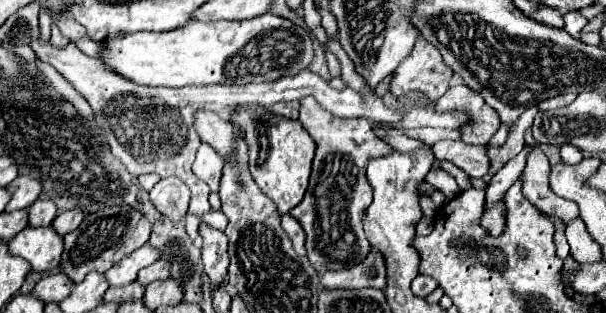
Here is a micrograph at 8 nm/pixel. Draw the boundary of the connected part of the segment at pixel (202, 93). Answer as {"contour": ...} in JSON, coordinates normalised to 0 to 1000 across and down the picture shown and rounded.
{"contour":[[[58,128],[51,141],[58,173],[68,198],[84,204],[94,230],[101,230],[124,288],[150,332],[157,390],[170,409],[177,454],[183,466],[186,498],[210,537],[210,550],[229,562],[243,550],[256,550],[266,569],[276,562],[295,562],[315,607],[315,652],[312,677],[322,690],[335,690],[348,671],[345,652],[345,594],[332,581],[318,543],[315,524],[322,511],[322,486],[332,460],[322,409],[318,409],[318,358],[325,345],[342,345],[370,361],[370,377],[378,374],[378,358],[398,332],[450,332],[464,319],[497,319],[503,307],[523,313],[530,339],[536,339],[553,371],[602,371],[612,390],[629,383],[652,409],[665,403],[718,403],[718,409],[761,409],[771,396],[771,371],[761,358],[734,358],[718,364],[715,345],[695,345],[695,339],[672,339],[655,332],[652,351],[635,345],[625,326],[625,307],[612,307],[606,319],[596,319],[592,300],[579,281],[569,288],[550,288],[543,268],[517,236],[513,224],[500,224],[490,243],[460,249],[454,262],[434,262],[434,268],[404,268],[404,275],[309,275],[309,281],[269,281],[269,275],[223,275],[223,262],[210,262],[210,249],[196,249],[196,236],[183,236],[170,198],[160,185],[150,185],[124,141],[114,141],[111,153],[87,153],[81,134],[68,141],[68,128]]]}

